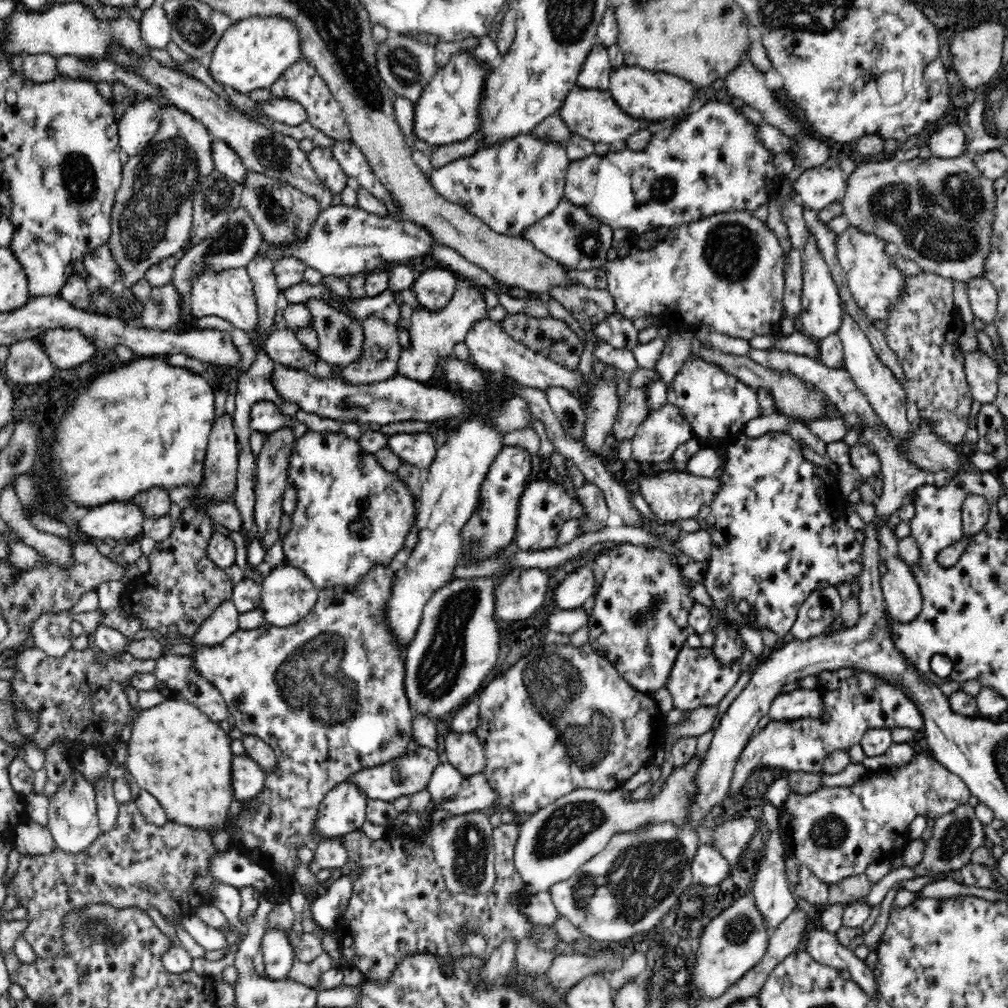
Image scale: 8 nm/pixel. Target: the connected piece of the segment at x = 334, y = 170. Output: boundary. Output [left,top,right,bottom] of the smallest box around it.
[308,147,351,198]

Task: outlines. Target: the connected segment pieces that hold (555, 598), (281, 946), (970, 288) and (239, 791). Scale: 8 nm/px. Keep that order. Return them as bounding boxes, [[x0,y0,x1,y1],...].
[[552,563,594,610],[260,930,294,981],[966,276,996,323],[231,755,266,801]]

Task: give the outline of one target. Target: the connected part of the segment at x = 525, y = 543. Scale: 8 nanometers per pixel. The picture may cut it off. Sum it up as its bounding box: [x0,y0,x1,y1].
[513,477,574,552]

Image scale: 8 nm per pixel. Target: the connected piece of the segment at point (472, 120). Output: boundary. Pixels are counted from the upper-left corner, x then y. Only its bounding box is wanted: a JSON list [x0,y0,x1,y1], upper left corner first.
[412,51,490,148]

